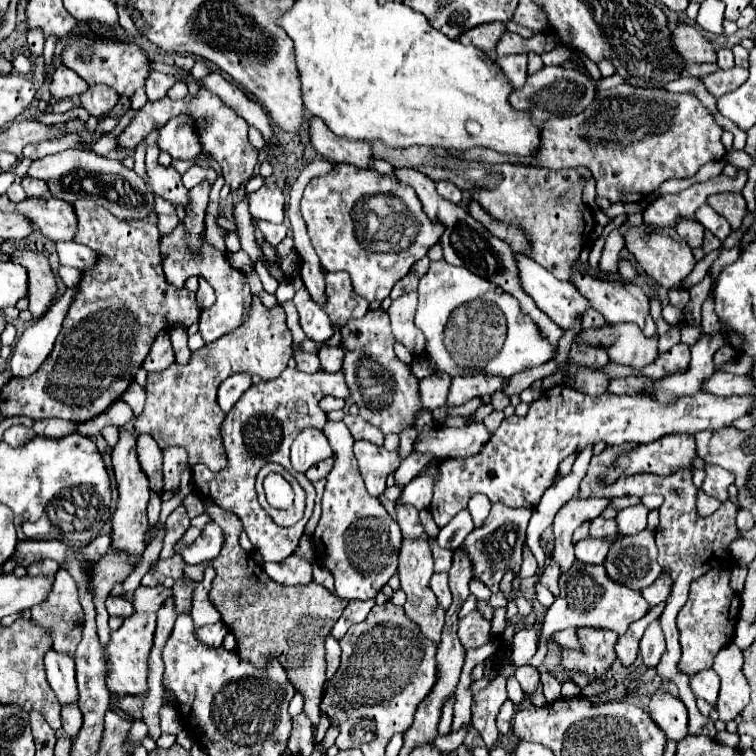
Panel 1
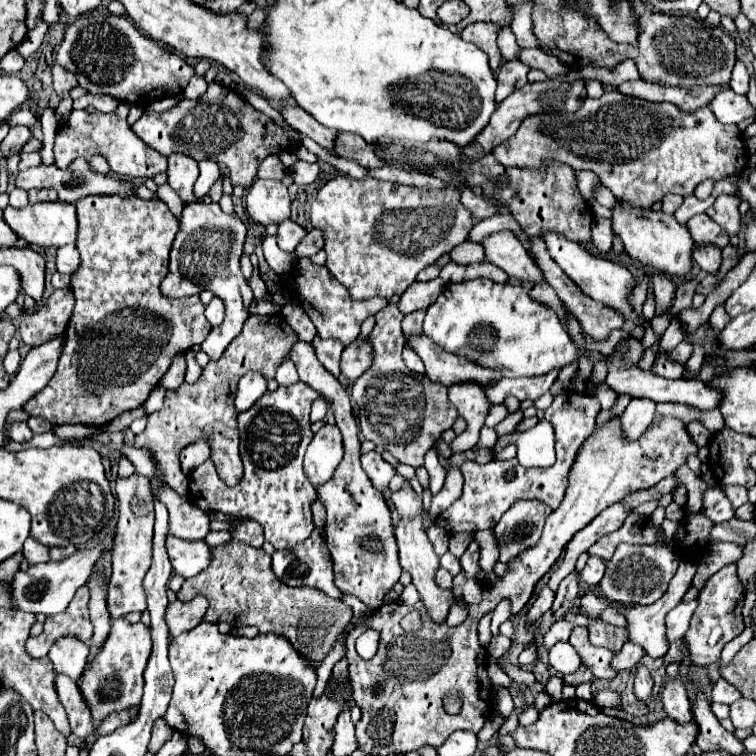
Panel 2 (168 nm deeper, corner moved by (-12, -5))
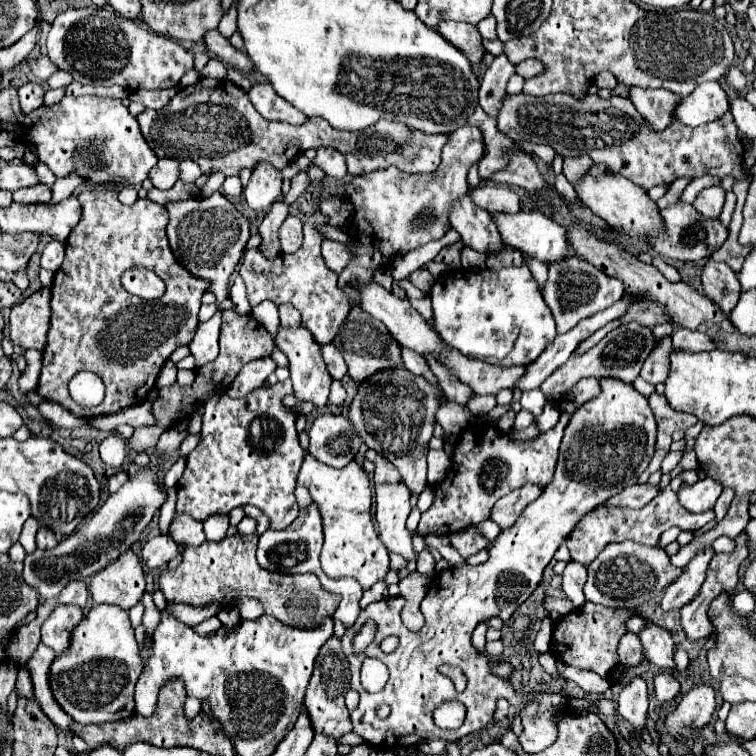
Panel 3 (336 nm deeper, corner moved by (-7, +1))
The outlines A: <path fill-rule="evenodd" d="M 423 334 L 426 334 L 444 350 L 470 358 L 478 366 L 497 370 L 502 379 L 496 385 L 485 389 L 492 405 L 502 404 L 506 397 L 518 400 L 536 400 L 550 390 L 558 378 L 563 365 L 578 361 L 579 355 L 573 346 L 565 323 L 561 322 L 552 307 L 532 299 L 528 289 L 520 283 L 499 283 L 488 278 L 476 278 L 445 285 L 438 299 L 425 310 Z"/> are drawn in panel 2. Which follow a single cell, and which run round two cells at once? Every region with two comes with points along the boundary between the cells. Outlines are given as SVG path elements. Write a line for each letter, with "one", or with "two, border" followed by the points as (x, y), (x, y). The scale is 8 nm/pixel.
A: two, border (559, 368), (557, 366), (538, 376), (503, 377)

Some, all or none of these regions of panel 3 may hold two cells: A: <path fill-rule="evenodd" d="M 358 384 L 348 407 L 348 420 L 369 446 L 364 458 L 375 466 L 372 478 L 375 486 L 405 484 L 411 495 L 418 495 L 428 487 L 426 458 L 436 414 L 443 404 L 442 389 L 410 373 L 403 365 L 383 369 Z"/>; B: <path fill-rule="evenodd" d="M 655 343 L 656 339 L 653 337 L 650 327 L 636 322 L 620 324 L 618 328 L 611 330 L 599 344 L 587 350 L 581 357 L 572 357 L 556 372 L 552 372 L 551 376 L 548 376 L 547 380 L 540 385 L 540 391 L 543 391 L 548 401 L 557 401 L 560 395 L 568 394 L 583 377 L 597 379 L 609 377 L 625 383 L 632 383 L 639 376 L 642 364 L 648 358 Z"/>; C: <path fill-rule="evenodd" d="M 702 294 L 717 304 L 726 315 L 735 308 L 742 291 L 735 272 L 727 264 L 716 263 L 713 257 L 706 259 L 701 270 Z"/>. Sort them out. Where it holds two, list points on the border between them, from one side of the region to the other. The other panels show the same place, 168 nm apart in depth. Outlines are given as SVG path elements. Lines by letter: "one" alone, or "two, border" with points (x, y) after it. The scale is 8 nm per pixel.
A: two, border (369, 449), (372, 448), (386, 457), (394, 465), (404, 483)
B: one
C: one

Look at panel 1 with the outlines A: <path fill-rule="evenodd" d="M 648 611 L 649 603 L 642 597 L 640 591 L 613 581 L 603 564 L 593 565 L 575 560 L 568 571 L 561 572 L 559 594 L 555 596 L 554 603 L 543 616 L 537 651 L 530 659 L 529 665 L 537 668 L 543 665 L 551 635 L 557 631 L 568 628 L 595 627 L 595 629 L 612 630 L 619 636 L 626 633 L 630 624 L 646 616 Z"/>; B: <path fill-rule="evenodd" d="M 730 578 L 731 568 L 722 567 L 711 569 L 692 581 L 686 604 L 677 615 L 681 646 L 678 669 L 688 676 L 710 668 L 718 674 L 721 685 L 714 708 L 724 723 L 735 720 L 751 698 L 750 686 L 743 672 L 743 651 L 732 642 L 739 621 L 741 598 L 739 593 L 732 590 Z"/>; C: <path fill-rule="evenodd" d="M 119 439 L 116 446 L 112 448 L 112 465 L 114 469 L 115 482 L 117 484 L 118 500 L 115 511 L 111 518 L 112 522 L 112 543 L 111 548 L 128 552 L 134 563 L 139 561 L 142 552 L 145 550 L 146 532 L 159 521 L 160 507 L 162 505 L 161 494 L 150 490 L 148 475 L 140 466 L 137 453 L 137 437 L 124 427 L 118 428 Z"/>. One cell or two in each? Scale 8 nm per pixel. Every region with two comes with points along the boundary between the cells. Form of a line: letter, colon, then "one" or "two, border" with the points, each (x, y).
A: one
B: two, border (732, 643), (726, 645), (714, 657), (711, 668)
C: two, border (151, 490), (146, 503), (147, 523), (150, 526)

